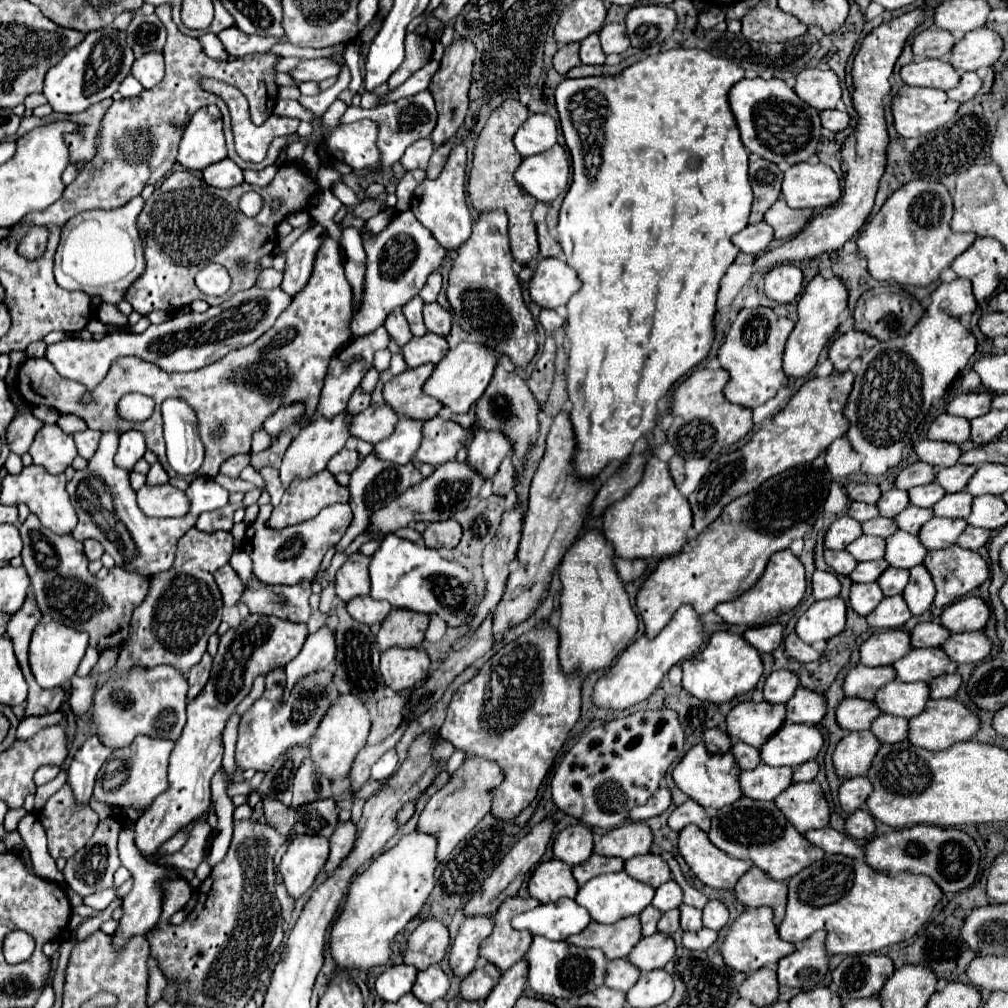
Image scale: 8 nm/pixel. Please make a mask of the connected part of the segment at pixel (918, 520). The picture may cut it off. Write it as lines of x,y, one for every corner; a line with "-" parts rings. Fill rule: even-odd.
907,506
905,512
897,514
895,522
901,530
909,532
909,534
919,534
921,526
925,522
929,522
933,518
933,510
931,508
917,508
917,506

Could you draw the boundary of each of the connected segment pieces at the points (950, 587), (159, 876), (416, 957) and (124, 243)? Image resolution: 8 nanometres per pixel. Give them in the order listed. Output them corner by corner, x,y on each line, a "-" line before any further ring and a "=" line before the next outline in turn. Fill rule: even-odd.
957,544
945,548
945,550
931,550
925,556
925,568
929,570
929,574
933,576
933,582
937,586
937,596
935,596
935,606
945,608
951,602
955,602
957,598
965,596
967,592
975,590
977,586
981,586
987,578
989,578
989,566
987,562
981,558
981,554
973,552
973,550
965,550
=
125,828
119,834
119,858
121,864
131,872
135,884
131,888
131,892
123,898
123,918
119,920
119,932
115,934
115,946
123,946
133,934
145,934
149,928
153,928
161,916
161,904
165,900
165,888
163,884
171,878
183,878
181,872
163,866
155,866
155,864
148,863
141,855
137,844
135,844
135,830
-
163,888
163,890
161,890
=
423,920
409,936
407,952
403,956
405,964
425,970
439,964
449,948
449,930
439,920
=
137,196
131,202
127,202
121,208
115,210
87,210
79,216
73,216
65,222
65,232
61,230
61,240
55,252
55,280
65,290
81,290
89,296
99,296
103,302
119,304
125,298
125,292
131,288
131,284
141,278
145,272
145,254
143,254
143,242
137,228
137,216
143,210
143,198

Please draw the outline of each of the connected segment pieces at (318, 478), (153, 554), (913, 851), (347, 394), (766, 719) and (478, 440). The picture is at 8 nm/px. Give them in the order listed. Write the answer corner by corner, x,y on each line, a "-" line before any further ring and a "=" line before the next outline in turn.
323,470
309,480
293,482
285,490
281,504
273,510
269,518
269,526
293,526
317,516
323,506
347,500
349,490
345,486
339,486
329,470
=
103,434
95,456
89,460
89,466
83,472
75,472
73,480
67,484
71,504
79,516
79,522
71,534
79,542
87,538
99,540
105,552
115,558
117,566
125,566
127,570
141,570
141,574
151,576
161,570
169,570
169,566
173,564
179,534
185,534
185,530
193,528
201,512
223,508
229,502
229,492
213,478
199,476
189,484
185,492
191,500
191,510
187,516
153,520
139,510
135,502
135,492
129,486
129,472
113,464
117,442
119,434
=
925,824
887,832
883,836
873,838
865,846
865,856
869,866
873,866
875,870
887,876
897,876
901,872
927,874
941,886
943,892
953,892
953,894
969,888
975,882
975,876
979,872
979,858
981,858
979,848
969,834
957,828
939,828
=
381,326
377,328
375,332
367,334
367,336
359,336
359,338
353,338
349,340
329,362
329,370
327,370
327,376
325,376
325,382
323,382
323,390
321,390
321,398
319,398
319,404
317,404
317,414
323,416
323,418
333,418
337,414
341,414
345,408
347,408
347,402
349,398
353,396
353,392
357,390
361,378
365,376
365,372
373,366
373,354
381,348
387,348
389,344
389,334
387,330
=
739,702
727,716
727,734
759,748
783,726
785,718
785,704
=
475,430
467,448
467,464
473,466
483,478
493,478
505,456
513,450
513,442
497,430

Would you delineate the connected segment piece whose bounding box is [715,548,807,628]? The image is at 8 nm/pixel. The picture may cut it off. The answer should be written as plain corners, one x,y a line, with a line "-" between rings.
781,550
775,552
761,576
761,580
745,594
739,596
733,602
723,602
715,608
715,612
719,612
719,616
727,622
727,624
743,624
743,626
761,626
761,624
769,624
773,620
777,620
781,614
791,612
803,598
805,594
805,568
801,564
801,560
797,556
793,556
793,552

